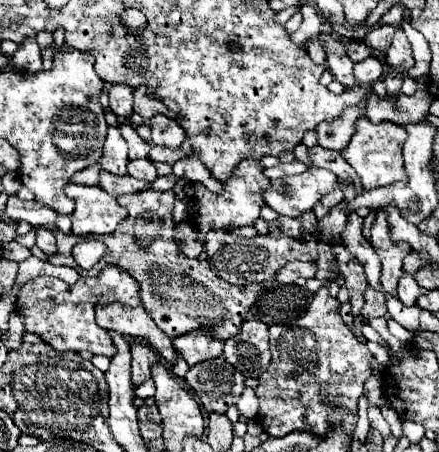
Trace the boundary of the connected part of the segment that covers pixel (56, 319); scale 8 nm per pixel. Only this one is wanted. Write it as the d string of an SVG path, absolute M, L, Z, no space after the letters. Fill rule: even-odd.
M116 265L104 267L96 277L78 279L74 285L66 285L62 279L54 277L36 277L20 287L16 309L26 319L26 331L46 339L46 343L58 351L90 351L94 355L112 357L116 353L114 343L110 341L110 335L94 321L94 307L110 301L126 301L136 307L142 305L138 281Z

